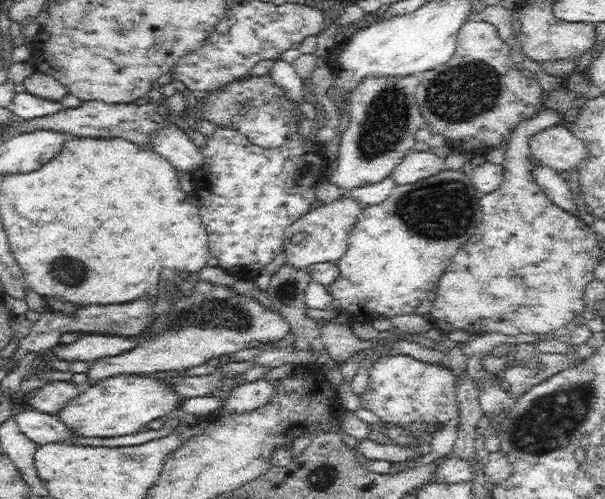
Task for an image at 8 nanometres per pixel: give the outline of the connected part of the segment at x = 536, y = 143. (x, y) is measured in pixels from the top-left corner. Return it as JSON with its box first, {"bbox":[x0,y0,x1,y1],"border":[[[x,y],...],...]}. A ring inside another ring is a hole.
{"bbox":[529,124,588,171],"border":[[[561,124],[552,125],[537,134],[530,133],[529,139],[529,154],[534,163],[549,166],[555,171],[575,170],[588,156],[585,143]]]}

